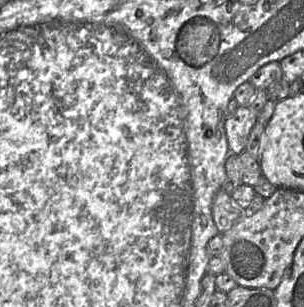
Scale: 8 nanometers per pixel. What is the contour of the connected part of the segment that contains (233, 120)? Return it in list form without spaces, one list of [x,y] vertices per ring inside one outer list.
[[[239,106],[236,112],[226,118],[224,127],[228,147],[231,153],[240,155],[245,151],[251,129],[257,115],[249,107]]]

